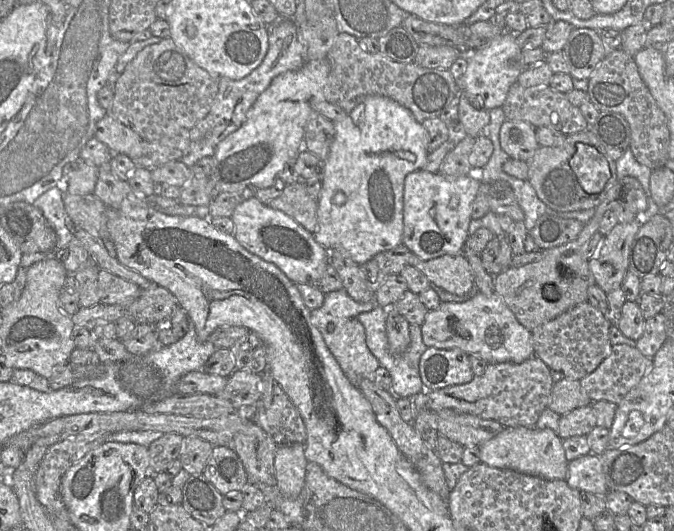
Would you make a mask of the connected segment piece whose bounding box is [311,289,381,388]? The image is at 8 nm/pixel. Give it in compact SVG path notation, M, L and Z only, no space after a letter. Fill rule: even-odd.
M342 290L325 294L323 305L311 310L311 321L321 332L325 343L349 381L359 388L362 379L374 382L374 375L380 365L366 344L365 328L359 320L359 315L373 310L378 305L375 300L360 303L353 300L347 292Z

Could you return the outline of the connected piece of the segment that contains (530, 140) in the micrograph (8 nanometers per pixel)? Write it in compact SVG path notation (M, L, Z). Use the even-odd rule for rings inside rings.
M507 119L499 132L501 148L511 159L529 161L540 147L535 129L524 121Z

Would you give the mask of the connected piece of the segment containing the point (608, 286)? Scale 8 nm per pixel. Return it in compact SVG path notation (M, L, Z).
M635 218L627 223L618 223L604 236L601 246L589 259L595 283L606 293L622 286L629 270L630 246L644 222Z

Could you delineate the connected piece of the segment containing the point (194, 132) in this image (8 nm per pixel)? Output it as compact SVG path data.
M211 115L190 130L190 151L180 159L188 167L203 157L213 156L217 145L229 135L219 133L219 126L216 126L215 121L211 122L210 118Z

